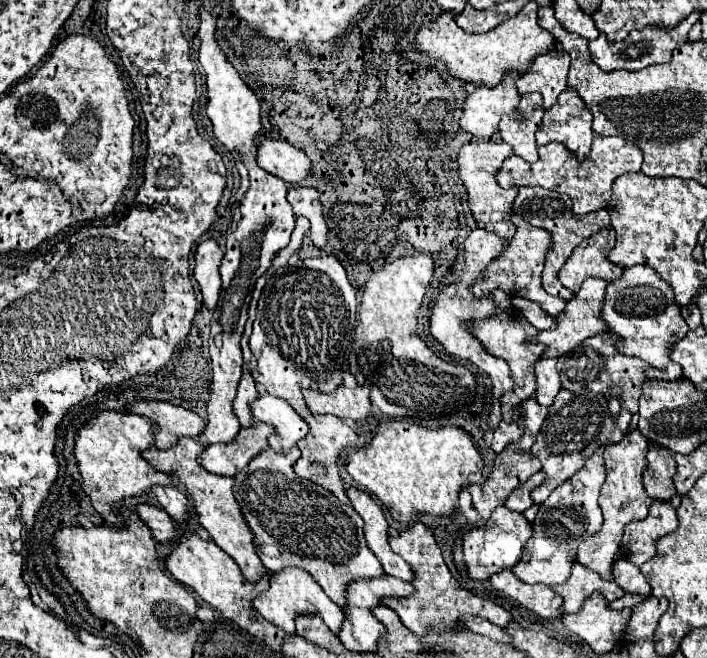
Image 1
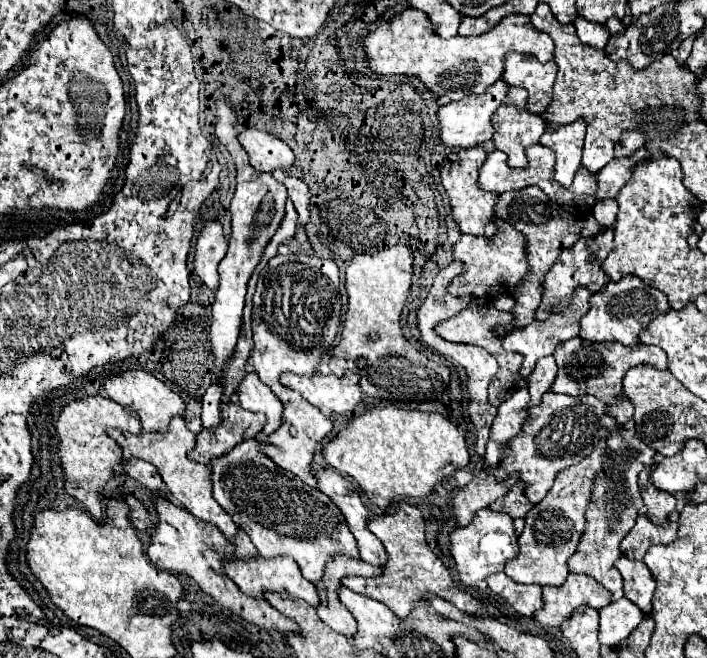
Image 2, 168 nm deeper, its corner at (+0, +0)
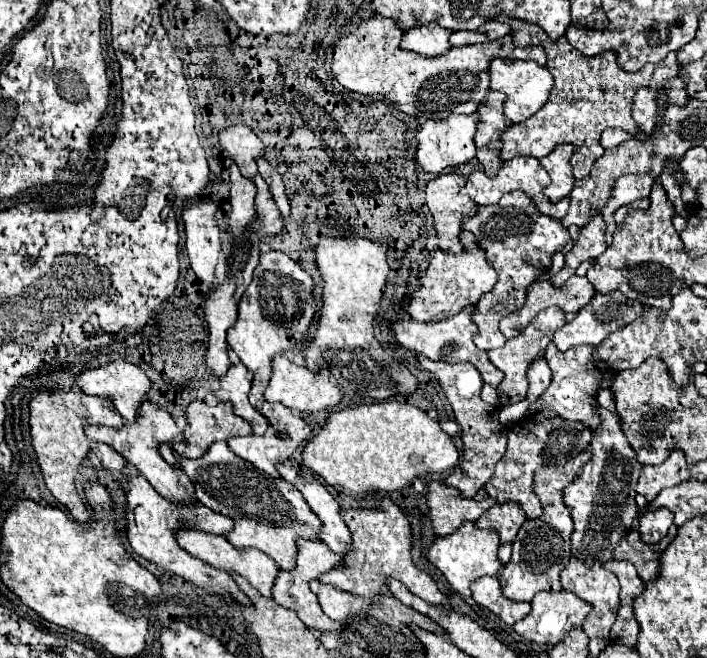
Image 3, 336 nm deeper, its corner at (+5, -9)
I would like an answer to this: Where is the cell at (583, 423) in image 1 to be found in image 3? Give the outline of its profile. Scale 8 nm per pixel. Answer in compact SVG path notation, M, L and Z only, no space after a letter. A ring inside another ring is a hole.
M549 417L549 421L521 421L509 427L509 443L505 455L497 461L493 477L487 481L485 491L497 503L517 501L523 505L527 519L535 519L543 513L539 497L533 493L533 473L541 469L541 465L565 465L577 453L589 449L589 441L593 431L583 423L565 421L563 417Z

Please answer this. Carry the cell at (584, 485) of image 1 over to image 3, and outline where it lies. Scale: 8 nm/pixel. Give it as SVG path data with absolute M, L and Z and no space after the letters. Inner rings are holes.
M581 453L561 469L541 467L535 473L535 493L543 503L543 515L537 519L527 519L517 533L517 541L513 543L511 561L505 569L497 575L501 581L501 589L507 599L511 601L531 601L539 591L561 591L559 573L569 563L571 553L571 533L573 533L573 519L569 517L569 509L565 509L565 501L561 501L561 493L565 485L573 483L573 477L581 473L581 465L589 461L591 453Z

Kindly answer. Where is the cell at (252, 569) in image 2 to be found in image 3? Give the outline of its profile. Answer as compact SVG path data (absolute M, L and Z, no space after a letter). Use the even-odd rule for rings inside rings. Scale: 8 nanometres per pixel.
M181 529L177 533L177 543L187 549L193 557L199 557L201 561L215 565L215 569L227 571L227 573L239 573L241 577L245 577L261 595L271 597L273 591L273 581L277 579L277 573L281 571L281 567L265 553L257 551L257 549L237 549L233 547L225 537L215 537L209 533L201 533L201 531L193 531L193 529Z

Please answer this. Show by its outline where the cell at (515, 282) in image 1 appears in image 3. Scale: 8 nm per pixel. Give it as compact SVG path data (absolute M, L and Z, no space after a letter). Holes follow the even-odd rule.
M463 231L461 241L465 245L465 251L459 255L441 253L441 249L433 253L433 259L429 263L421 289L413 295L409 309L407 309L413 319L433 321L433 317L443 317L443 315L451 317L467 305L477 305L481 295L493 289L493 285L497 283L497 271L489 265L489 261L485 261L485 251L477 245L473 233Z

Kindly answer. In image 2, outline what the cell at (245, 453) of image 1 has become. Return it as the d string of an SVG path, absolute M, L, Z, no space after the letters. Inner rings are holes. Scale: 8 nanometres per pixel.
M220 404L222 422L214 428L202 428L196 434L196 448L192 450L192 460L208 464L214 456L220 456L222 452L228 452L228 448L234 448L234 444L254 438L262 432L262 426L266 424L266 416L254 414L244 410L240 404Z

